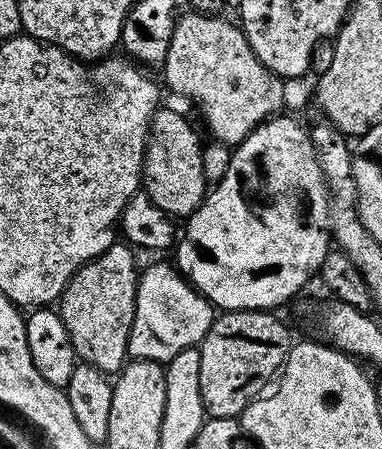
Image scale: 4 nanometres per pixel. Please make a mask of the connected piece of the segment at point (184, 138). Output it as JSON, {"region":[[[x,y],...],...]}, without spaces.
{"region":[[[166,107],[156,109],[151,119],[151,132],[147,134],[141,178],[146,196],[156,207],[176,218],[186,219],[202,205],[209,185],[203,170],[204,148],[204,142],[199,142],[194,127],[177,110]]]}

